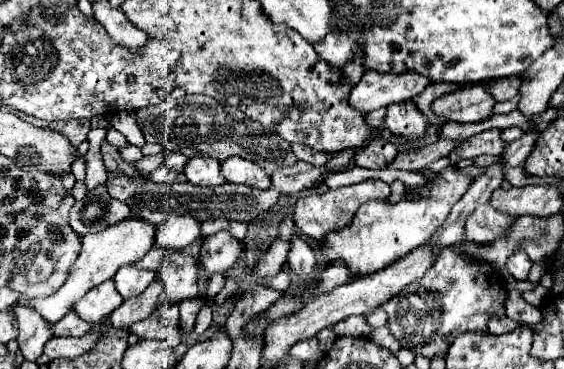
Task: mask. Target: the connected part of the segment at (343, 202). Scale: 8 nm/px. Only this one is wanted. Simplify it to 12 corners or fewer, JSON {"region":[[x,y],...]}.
{"region":[[380,179],[300,197],[294,223],[322,241],[352,223],[358,207],[390,197]]}

